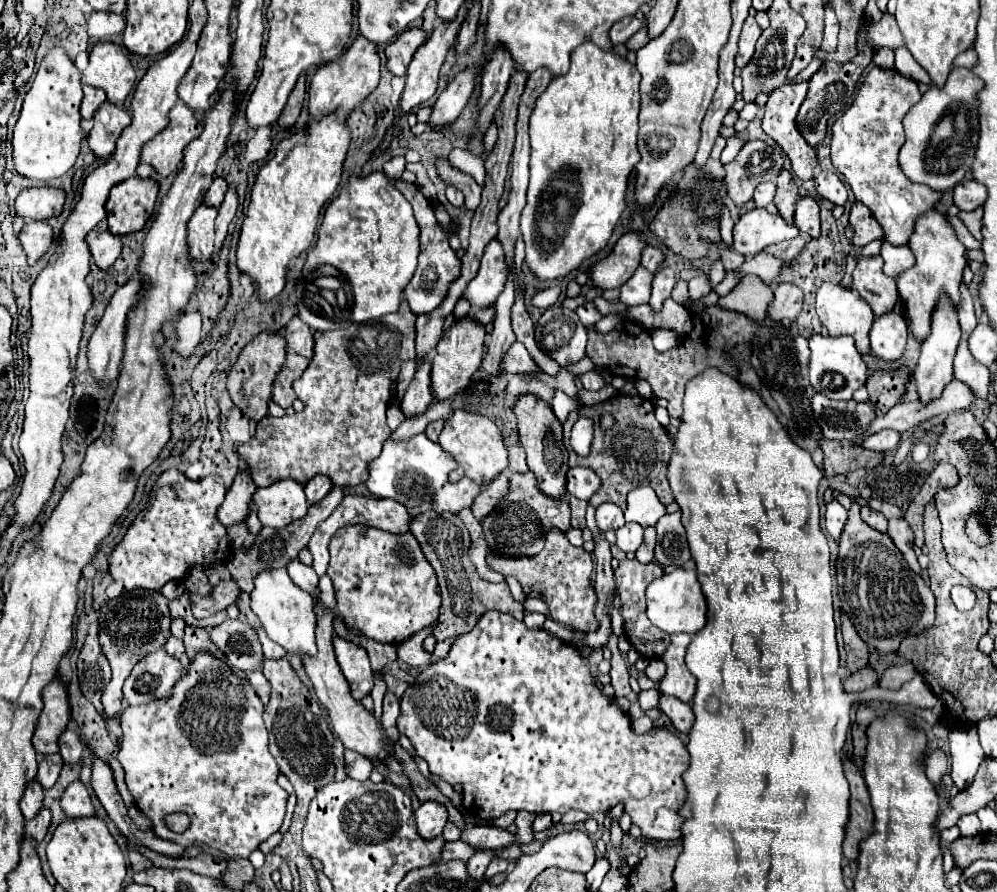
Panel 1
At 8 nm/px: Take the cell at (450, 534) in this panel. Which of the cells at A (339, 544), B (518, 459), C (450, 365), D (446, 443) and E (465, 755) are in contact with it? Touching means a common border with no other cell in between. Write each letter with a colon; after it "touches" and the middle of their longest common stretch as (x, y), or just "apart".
A: touches (425, 557)
B: apart
C: apart
D: apart
E: touches (484, 614)

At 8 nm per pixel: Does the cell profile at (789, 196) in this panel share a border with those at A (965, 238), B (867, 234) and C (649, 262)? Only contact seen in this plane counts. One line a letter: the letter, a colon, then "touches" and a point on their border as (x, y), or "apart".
A: apart
B: apart
C: apart

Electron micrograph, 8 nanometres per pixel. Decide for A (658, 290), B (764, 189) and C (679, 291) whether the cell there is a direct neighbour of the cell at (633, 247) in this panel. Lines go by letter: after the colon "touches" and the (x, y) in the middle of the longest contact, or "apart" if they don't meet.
A: apart
B: apart
C: apart

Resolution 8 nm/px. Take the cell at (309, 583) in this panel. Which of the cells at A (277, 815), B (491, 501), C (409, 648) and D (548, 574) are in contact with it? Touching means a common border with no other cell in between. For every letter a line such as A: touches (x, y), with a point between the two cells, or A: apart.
A: apart
B: apart
C: apart
D: apart

